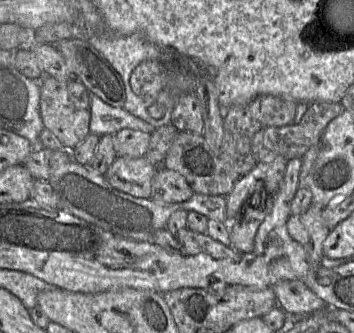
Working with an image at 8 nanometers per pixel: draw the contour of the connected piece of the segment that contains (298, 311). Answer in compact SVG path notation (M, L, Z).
M281 280L272 287L278 306L294 316L310 316L328 305L302 281Z

